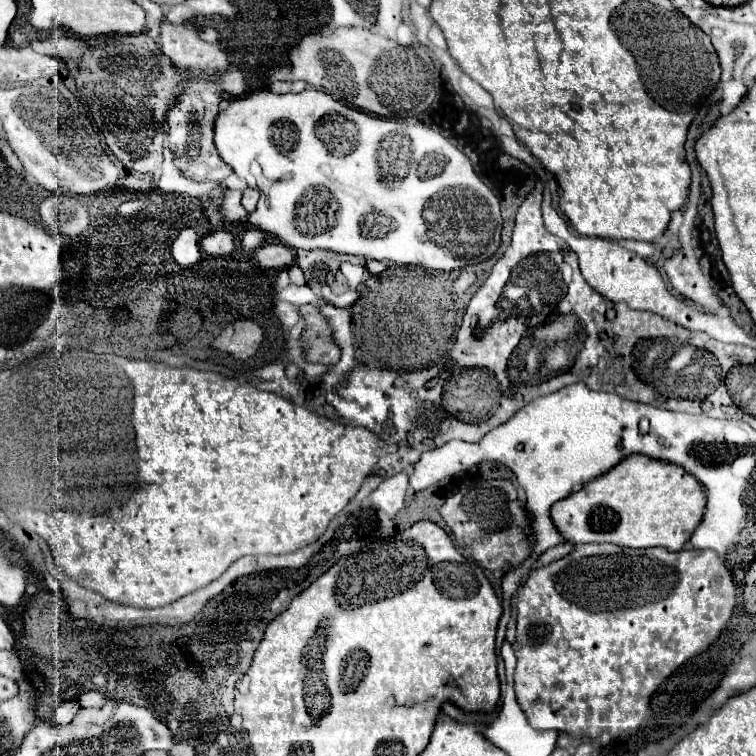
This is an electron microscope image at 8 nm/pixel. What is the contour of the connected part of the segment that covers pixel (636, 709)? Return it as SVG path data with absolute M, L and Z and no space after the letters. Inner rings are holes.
M614 544L574 546L574 550L570 554L566 554L564 558L560 558L548 566L532 570L528 580L518 588L518 602L516 602L518 630L516 630L516 646L514 646L514 652L518 658L516 674L514 674L516 698L518 698L524 714L528 716L530 724L540 730L554 728L560 732L568 732L570 736L588 736L588 738L596 738L608 730L614 736L614 740L629 733L635 734L637 731L643 731L648 724L648 720L644 719L644 716L648 714L647 710L652 694L686 660L704 652L718 638L718 634L726 628L726 624L732 616L732 610L734 610L732 572L726 570L722 558L714 550L694 550L694 548L688 550L688 548L684 548L680 552L668 552L666 548L632 550L632 548L618 548Z

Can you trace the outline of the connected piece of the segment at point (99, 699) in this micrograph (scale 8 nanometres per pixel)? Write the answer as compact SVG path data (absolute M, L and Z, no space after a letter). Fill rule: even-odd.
M90 691L87 693L82 694L80 698L78 699L80 706L82 707L102 707L104 705L104 702L106 699L104 698L104 695L96 692L96 691Z

